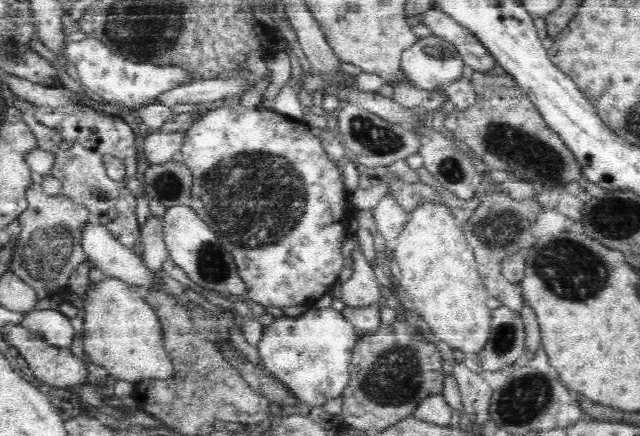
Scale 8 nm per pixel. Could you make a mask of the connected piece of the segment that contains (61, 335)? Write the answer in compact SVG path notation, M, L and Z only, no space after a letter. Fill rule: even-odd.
M56 309L25 312L20 325L53 346L68 348L75 339L71 318Z

